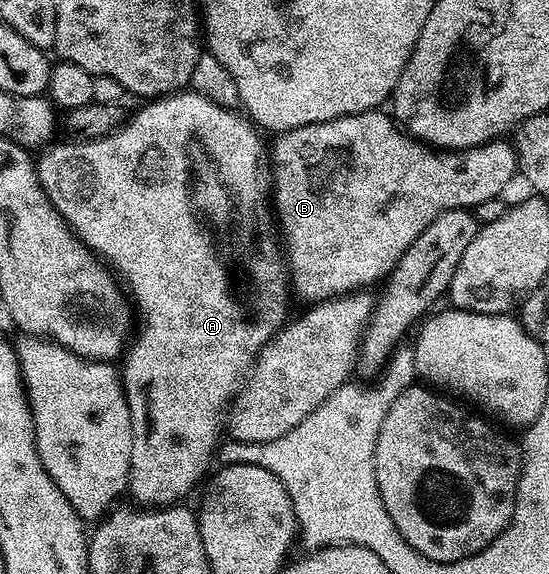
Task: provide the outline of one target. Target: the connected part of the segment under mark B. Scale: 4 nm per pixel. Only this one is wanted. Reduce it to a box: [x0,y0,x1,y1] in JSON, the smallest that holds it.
[271,109,519,305]

